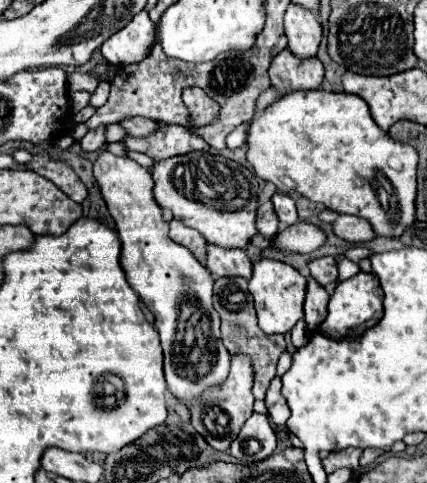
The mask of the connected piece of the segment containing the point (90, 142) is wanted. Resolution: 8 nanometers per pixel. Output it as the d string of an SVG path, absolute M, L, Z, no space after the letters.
M96 128L96 130L88 130L88 134L80 140L80 146L84 152L94 152L94 150L100 150L100 146L106 144L106 138L104 138L104 128Z

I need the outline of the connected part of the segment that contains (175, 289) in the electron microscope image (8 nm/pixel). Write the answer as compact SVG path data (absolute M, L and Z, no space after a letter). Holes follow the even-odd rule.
M104 150L94 162L94 176L122 240L120 264L126 278L144 300L146 308L154 314L154 326L164 348L168 390L180 402L192 402L200 398L206 388L220 386L230 370L230 354L220 336L220 318L212 308L214 278L188 248L168 238L168 222L164 222L162 210L156 206L152 196L154 180L146 168L138 166L128 156L114 156ZM184 304L196 306L202 316L180 320Z

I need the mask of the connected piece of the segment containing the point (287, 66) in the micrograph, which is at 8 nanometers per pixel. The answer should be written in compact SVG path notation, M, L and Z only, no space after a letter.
M284 48L272 58L270 64L270 80L272 86L280 90L280 94L292 90L316 90L324 78L324 66L318 58L300 60Z

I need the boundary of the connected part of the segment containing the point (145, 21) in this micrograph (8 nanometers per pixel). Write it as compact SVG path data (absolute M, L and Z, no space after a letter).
M142 10L102 44L102 56L116 66L138 62L152 50L152 38L154 22L148 18L148 12Z

